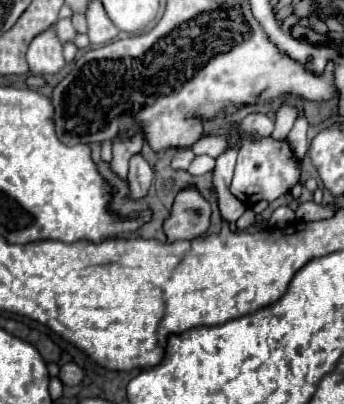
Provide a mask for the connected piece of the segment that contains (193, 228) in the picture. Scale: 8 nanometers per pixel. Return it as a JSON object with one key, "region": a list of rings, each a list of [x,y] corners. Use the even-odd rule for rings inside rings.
{"region":[[[195,184],[179,190],[173,200],[169,218],[163,222],[167,242],[195,240],[209,230],[211,202],[197,190]]]}

